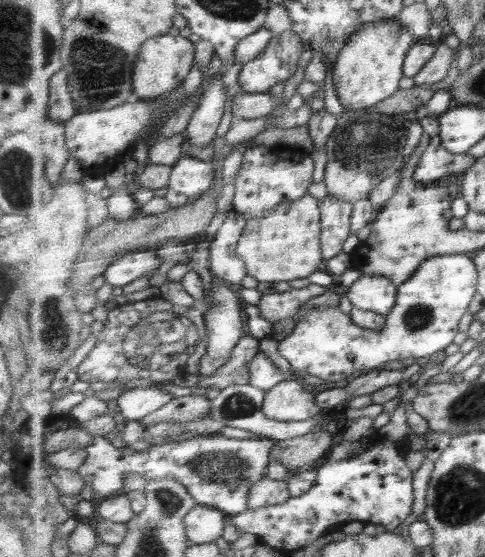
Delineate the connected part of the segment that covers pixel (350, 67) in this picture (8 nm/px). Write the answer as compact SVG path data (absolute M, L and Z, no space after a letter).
M399 17L373 22L357 30L342 50L335 66L334 85L341 104L344 107L362 110L394 96L401 89L402 78L406 77L408 52L420 39L410 32Z

